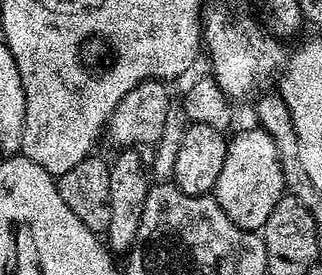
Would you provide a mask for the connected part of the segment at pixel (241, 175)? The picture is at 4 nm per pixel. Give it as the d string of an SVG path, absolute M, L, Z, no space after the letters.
M259 127L244 129L236 138L233 136L228 142L226 163L222 163L222 175L218 175L214 190L217 203L226 215L230 215L232 222L243 229L263 230L266 219L270 219L270 211L274 211L285 193L284 168L272 136Z

